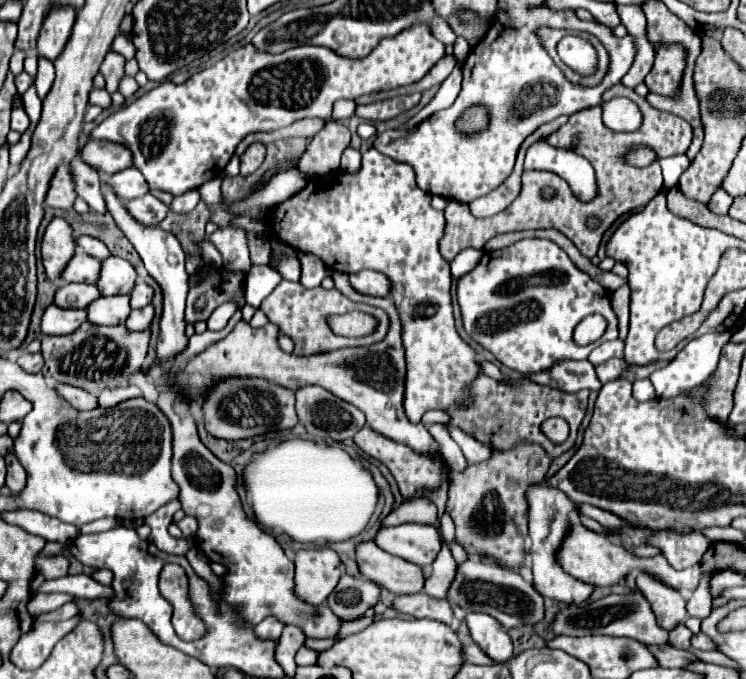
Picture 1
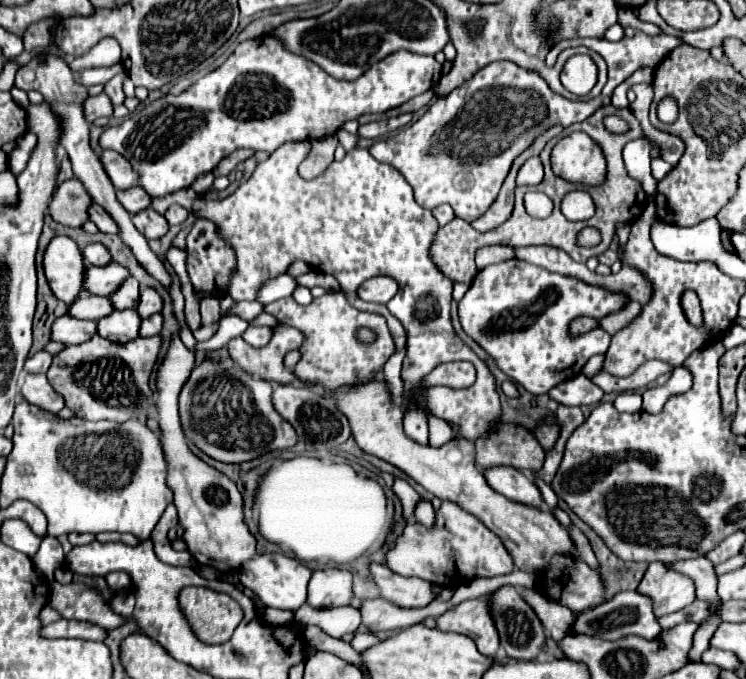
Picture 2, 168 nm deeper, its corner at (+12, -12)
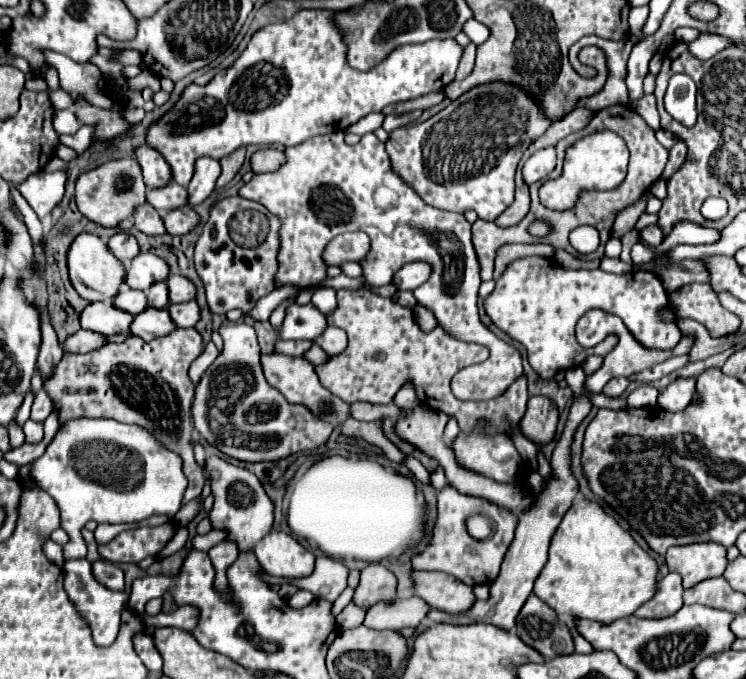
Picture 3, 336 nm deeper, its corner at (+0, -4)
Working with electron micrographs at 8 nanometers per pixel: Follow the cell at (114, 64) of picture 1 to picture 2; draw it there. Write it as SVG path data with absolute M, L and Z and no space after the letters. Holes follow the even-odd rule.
M122 74L120 76L114 76L112 80L108 80L104 84L104 94L108 94L108 98L112 100L112 104L122 104L124 102L124 92L122 92Z

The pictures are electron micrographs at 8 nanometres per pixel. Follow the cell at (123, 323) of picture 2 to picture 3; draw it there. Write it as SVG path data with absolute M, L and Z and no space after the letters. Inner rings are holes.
M148 308L136 316L130 330L134 336L140 336L142 340L154 340L158 336L166 336L172 330L176 330L176 324L172 322L170 312L166 308L162 310Z

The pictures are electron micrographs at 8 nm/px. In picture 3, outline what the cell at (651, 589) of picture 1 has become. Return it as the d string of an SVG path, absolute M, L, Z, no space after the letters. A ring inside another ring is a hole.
M718 542L674 546L666 552L666 562L672 572L678 572L682 576L684 588L690 588L700 580L722 576L728 564L726 546Z

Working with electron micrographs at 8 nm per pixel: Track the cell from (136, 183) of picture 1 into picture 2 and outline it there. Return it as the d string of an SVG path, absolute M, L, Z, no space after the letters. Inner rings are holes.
M132 186L128 190L118 190L116 192L118 196L118 202L134 216L136 212L144 210L150 206L150 196L140 188L140 186Z

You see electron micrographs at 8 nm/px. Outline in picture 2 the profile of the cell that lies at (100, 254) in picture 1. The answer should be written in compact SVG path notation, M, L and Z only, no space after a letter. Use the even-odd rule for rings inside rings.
M88 244L82 248L82 256L92 266L106 266L110 262L108 250L102 244Z

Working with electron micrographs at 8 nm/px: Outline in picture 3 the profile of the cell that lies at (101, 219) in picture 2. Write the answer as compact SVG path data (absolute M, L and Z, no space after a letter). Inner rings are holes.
M144 204L144 206L140 206L140 208L136 210L134 224L136 224L138 230L142 230L142 232L148 234L148 236L160 236L160 234L166 234L162 216L160 216L158 210L152 208L150 204Z

